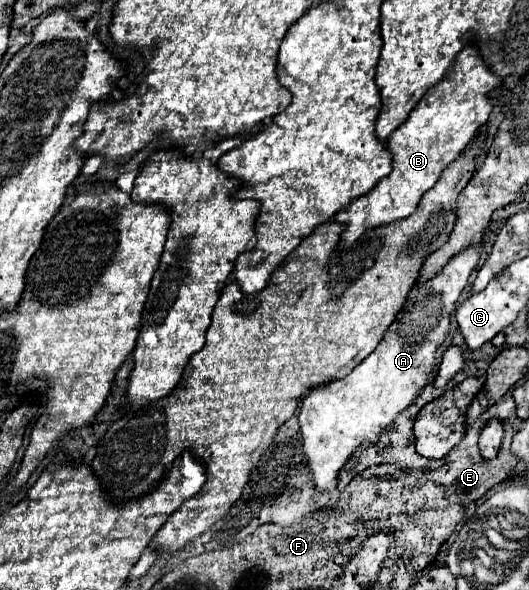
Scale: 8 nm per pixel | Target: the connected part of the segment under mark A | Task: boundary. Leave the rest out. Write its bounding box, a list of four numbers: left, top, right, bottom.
[299,242,479,492]

